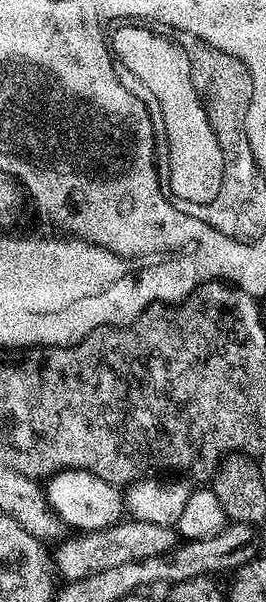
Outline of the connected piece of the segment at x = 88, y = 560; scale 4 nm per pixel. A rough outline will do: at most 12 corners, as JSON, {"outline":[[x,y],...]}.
{"outline":[[126,518],[63,539],[52,554],[68,582],[163,556],[175,527]]}

